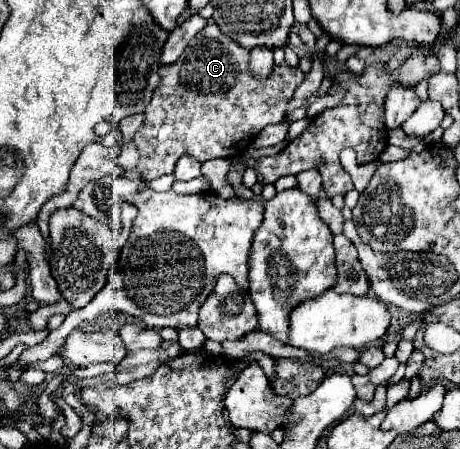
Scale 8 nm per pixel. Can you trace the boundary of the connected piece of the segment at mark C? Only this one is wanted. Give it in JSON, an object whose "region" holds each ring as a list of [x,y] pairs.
{"region":[[[209,23],[203,31],[195,35],[195,39],[191,39],[187,51],[183,51],[177,63],[159,69],[159,87],[155,87],[153,99],[143,111],[145,121],[133,137],[141,155],[137,171],[143,179],[151,181],[161,175],[173,173],[175,163],[183,155],[191,155],[201,163],[215,157],[239,157],[239,147],[247,145],[267,125],[279,123],[283,119],[285,105],[305,79],[305,73],[299,67],[289,67],[287,63],[281,63],[273,65],[273,71],[267,79],[251,79],[251,75],[247,75],[249,53],[251,49],[239,47],[239,43],[227,39],[227,35],[223,35],[223,31],[219,31],[215,23]]]}

